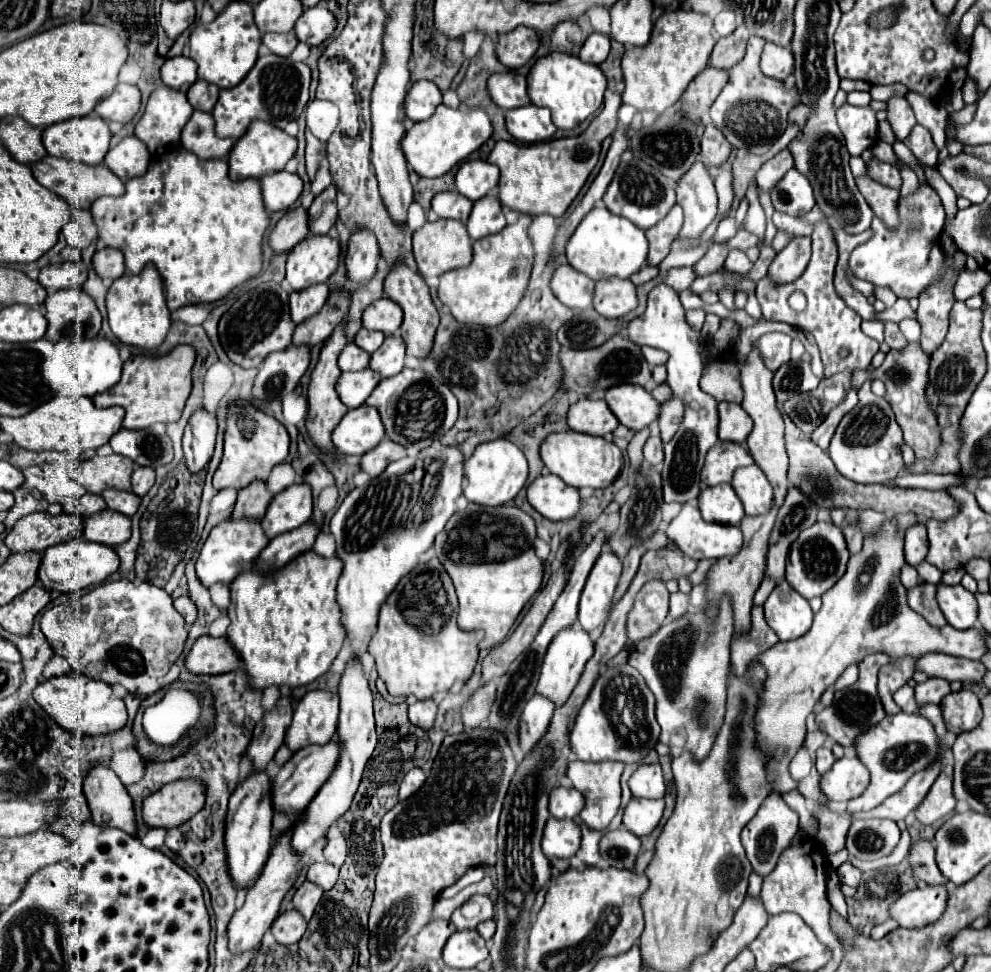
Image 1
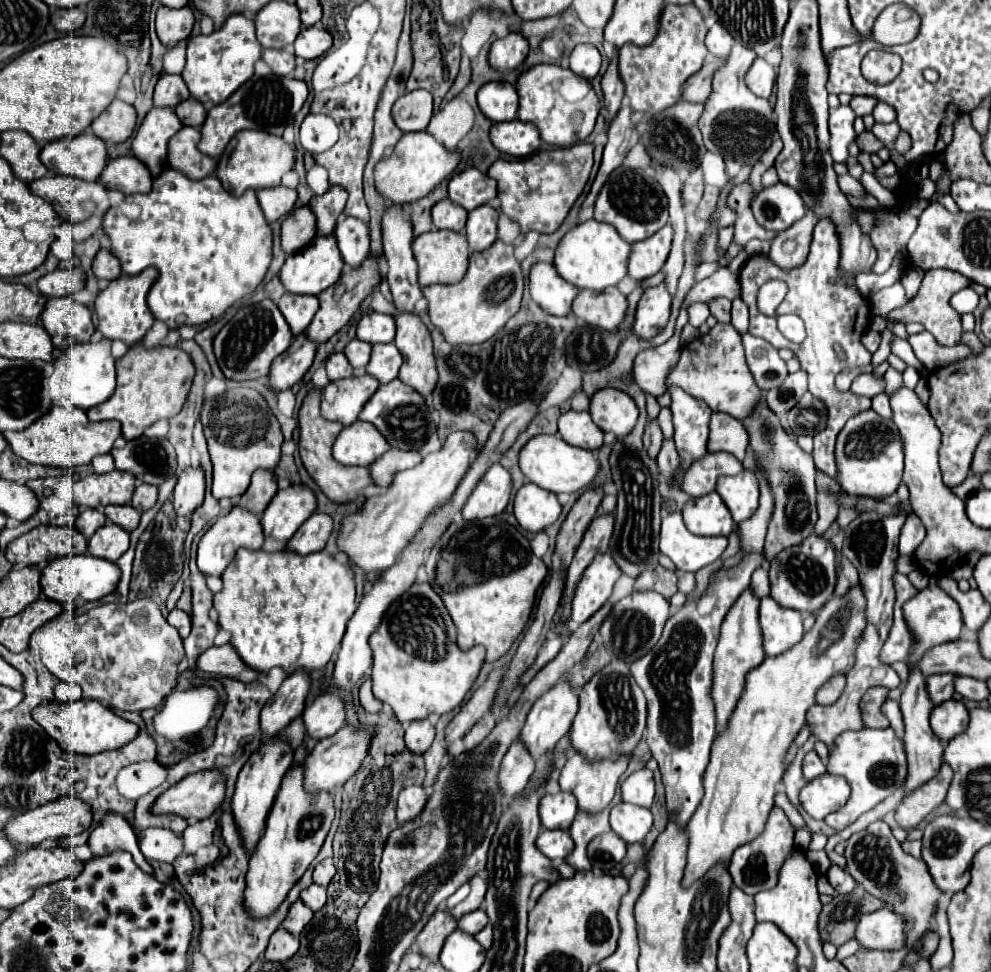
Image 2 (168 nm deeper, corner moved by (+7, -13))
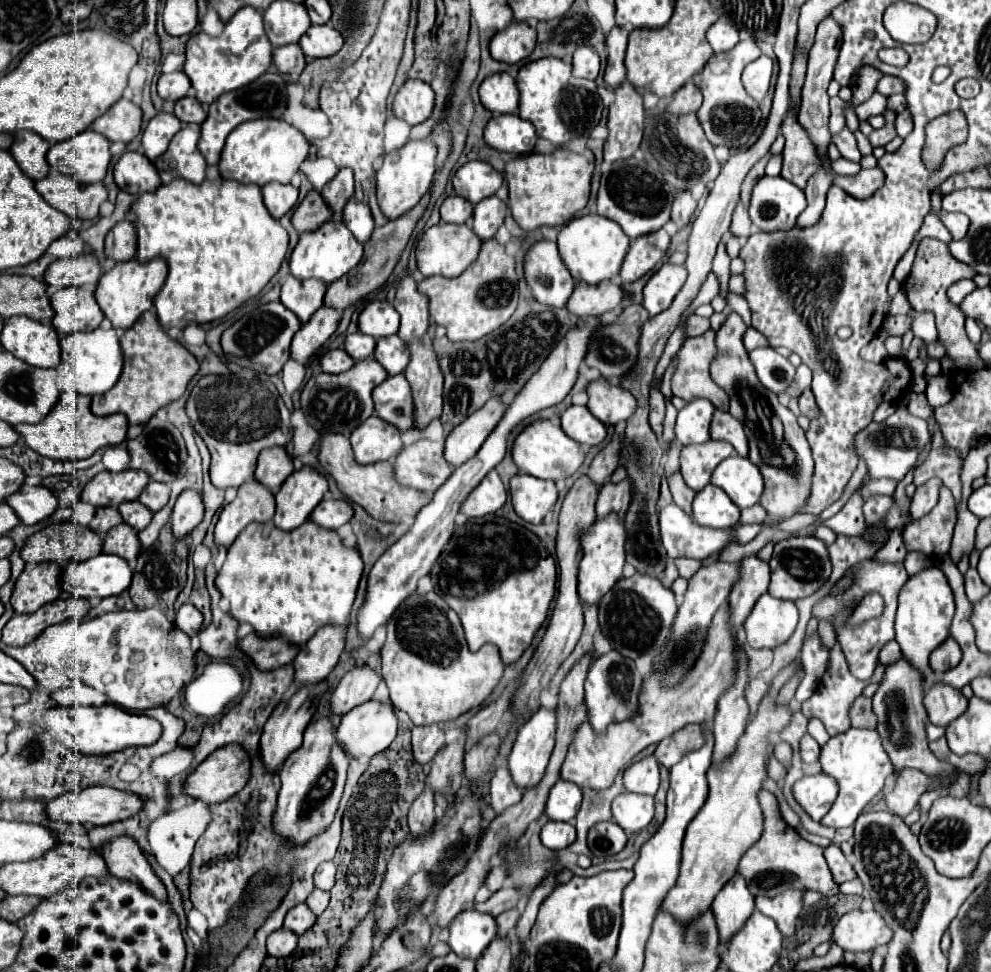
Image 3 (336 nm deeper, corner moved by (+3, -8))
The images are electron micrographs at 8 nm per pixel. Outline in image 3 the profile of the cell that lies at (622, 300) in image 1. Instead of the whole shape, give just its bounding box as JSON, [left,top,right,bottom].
[566,280,622,316]

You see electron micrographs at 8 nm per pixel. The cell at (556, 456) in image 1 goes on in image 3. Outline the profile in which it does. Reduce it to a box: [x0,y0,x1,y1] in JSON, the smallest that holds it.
[512,420,584,480]

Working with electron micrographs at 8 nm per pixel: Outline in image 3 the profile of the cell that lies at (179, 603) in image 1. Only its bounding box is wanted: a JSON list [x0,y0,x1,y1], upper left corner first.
[176,602,202,636]

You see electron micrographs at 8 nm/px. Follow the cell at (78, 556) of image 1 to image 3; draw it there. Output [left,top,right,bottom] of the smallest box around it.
[62,554,132,598]

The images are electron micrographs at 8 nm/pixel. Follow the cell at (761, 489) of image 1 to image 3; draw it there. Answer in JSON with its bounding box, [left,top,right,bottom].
[712,454,764,510]

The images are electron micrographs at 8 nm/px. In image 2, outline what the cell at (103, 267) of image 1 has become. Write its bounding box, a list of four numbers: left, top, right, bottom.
[92,247,122,281]

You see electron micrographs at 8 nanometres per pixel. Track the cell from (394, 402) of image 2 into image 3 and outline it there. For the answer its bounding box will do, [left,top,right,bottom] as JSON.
[372,374,416,430]

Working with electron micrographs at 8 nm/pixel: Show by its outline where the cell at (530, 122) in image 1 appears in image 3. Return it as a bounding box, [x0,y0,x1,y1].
[484,114,536,154]

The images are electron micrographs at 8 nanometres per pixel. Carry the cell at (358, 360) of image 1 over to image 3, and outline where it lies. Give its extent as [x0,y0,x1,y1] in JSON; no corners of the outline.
[320,350,354,374]

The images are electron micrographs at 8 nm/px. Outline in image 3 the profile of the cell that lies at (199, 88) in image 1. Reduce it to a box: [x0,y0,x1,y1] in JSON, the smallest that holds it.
[174,96,206,124]

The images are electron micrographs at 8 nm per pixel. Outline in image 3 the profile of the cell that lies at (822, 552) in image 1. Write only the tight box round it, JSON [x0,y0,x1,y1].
[770,536,832,600]

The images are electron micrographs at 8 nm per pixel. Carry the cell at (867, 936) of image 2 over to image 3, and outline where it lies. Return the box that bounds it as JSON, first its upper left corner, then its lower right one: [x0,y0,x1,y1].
[832,910,892,952]

